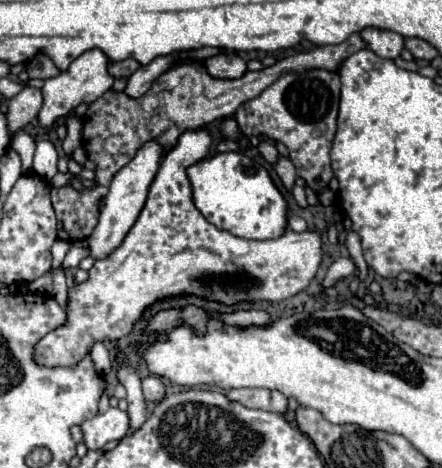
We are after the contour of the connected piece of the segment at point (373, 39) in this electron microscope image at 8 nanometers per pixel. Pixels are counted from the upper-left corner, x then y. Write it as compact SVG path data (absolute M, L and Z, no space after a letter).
M366 28L360 32L360 36L368 42L368 48L374 50L382 58L398 58L404 48L404 36L392 30L378 30L378 28Z

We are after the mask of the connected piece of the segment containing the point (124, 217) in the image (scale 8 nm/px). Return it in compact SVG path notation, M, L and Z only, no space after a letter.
M148 140L146 144L142 144L138 148L136 156L124 168L120 168L116 172L116 176L112 178L98 224L92 230L92 234L88 236L90 254L94 258L108 256L108 252L112 252L112 248L116 248L116 244L120 244L120 240L124 240L124 232L128 232L128 228L132 228L132 224L136 222L136 216L140 214L140 208L144 208L144 200L148 198L148 188L158 172L162 154L164 154L162 144L158 144L158 140Z

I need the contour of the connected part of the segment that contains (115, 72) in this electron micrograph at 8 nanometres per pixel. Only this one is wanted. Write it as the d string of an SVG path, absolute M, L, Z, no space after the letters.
M126 58L126 60L120 60L120 62L112 62L108 72L114 78L130 78L132 72L136 72L136 68L140 68L140 64L134 58Z

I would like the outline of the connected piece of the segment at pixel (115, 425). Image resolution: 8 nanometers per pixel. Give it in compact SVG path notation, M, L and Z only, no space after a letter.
M108 408L104 414L96 414L80 426L88 450L100 450L110 440L122 440L130 430L130 420L128 412L122 412L120 408Z

